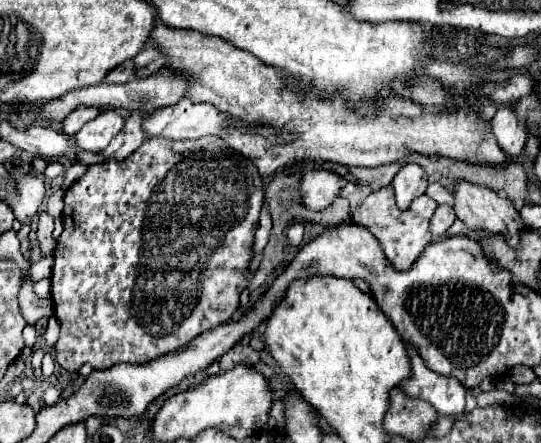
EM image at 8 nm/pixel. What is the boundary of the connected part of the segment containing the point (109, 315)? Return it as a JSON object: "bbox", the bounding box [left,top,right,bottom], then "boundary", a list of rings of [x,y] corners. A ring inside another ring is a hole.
{"bbox":[52,136,264,372],"boundary":[[[208,136],[196,142],[184,140],[184,146],[186,148],[182,152],[174,152],[174,140],[144,140],[142,146],[124,160],[108,160],[104,164],[90,166],[86,176],[66,190],[64,196],[66,206],[62,210],[64,232],[54,248],[54,274],[52,274],[54,284],[52,298],[56,306],[56,318],[60,322],[60,340],[54,346],[54,350],[56,350],[56,362],[64,370],[76,372],[82,364],[90,364],[94,370],[102,370],[118,362],[144,364],[148,360],[156,360],[172,350],[186,346],[202,332],[228,322],[232,314],[238,310],[240,292],[248,286],[246,274],[252,260],[252,244],[256,232],[254,228],[258,228],[258,210],[264,198],[264,180],[260,178],[256,166],[250,160],[242,162],[242,156],[236,150],[228,148],[218,136]]]}

